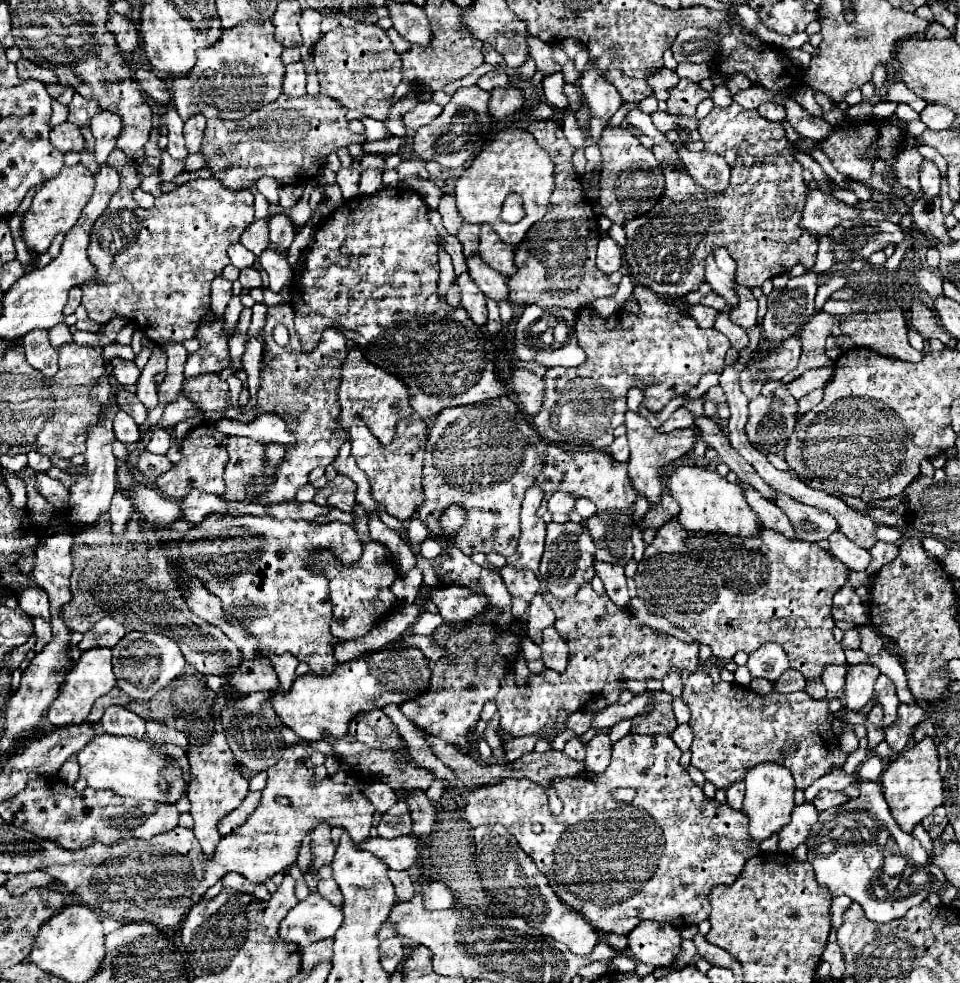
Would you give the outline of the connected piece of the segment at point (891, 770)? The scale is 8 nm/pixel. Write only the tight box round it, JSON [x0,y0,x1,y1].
[882,737,944,831]

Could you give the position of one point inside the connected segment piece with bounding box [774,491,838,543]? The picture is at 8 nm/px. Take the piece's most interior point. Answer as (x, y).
(810, 524)

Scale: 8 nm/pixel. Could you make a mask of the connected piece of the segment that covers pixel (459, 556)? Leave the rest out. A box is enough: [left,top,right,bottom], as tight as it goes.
[400,539,528,749]

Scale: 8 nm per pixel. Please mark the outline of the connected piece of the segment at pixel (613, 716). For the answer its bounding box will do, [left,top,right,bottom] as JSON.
[592,693,652,729]

